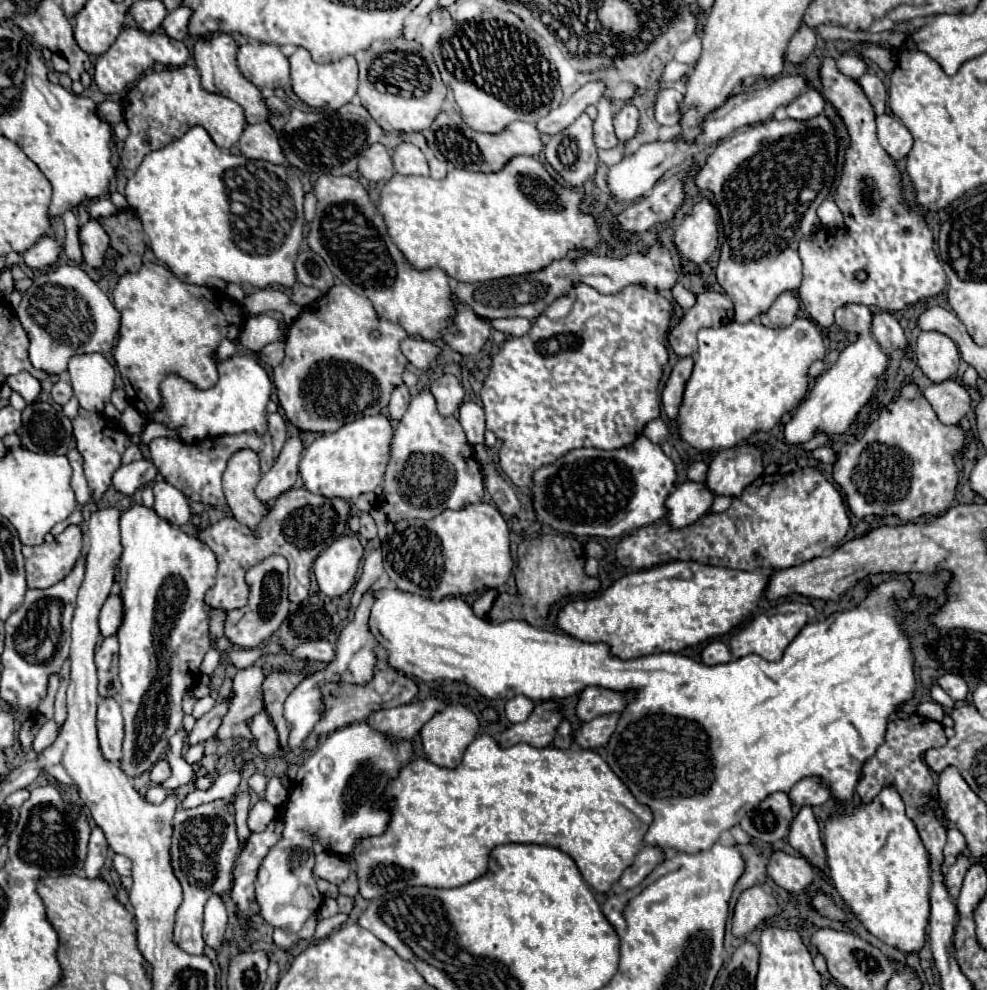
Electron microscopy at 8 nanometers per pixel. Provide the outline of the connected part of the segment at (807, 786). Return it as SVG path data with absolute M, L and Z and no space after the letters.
M804 778L790 790L788 796L794 806L820 806L830 798L830 792L816 778Z

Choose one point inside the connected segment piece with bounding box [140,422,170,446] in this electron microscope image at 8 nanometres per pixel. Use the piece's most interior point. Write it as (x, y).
(152, 430)

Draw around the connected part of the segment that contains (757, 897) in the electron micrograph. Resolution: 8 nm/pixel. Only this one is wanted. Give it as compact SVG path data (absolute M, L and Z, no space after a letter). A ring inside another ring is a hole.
M752 886L752 888L744 890L734 908L732 934L736 938L748 936L762 920L772 918L776 914L776 908L778 908L776 900L766 888Z

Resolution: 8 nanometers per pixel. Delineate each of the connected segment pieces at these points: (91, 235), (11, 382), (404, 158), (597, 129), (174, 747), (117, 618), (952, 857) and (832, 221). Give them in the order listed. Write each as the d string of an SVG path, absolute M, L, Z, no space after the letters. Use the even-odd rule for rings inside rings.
M88 220L80 230L80 244L84 252L84 262L92 268L104 266L104 254L108 250L108 234L96 220Z
M20 372L20 374L14 374L6 380L6 384L16 390L28 404L32 404L34 400L38 400L40 396L40 382L30 374L30 372Z
M400 144L394 148L392 152L392 162L394 162L394 170L402 176L428 176L428 162L426 156L422 154L422 150L414 144Z
M602 98L598 102L598 118L594 120L594 134L598 148L610 148L610 126L612 126L612 104L608 98ZM604 144L604 146L600 146Z
M180 730L176 736L170 738L170 746L168 746L168 754L166 754L166 760L170 764L170 778L162 784L166 788L180 788L184 784L190 784L194 780L194 770L192 766L184 760L182 756L182 748L184 748L184 730Z
M110 596L100 610L100 632L102 636L112 636L122 622L122 598Z
M948 830L948 842L944 846L944 866L952 866L952 862L956 862L958 854L966 852L966 840L958 830Z
M832 198L824 200L822 206L817 210L818 217L823 226L842 226L843 225L843 216L840 212L838 206L834 204Z

